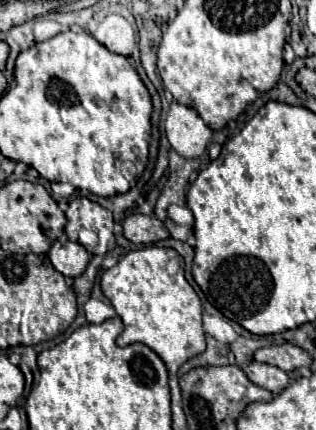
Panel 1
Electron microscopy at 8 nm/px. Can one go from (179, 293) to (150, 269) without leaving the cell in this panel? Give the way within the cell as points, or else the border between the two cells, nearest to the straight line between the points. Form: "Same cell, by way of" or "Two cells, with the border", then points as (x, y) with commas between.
Same cell, by way of (158, 284)

